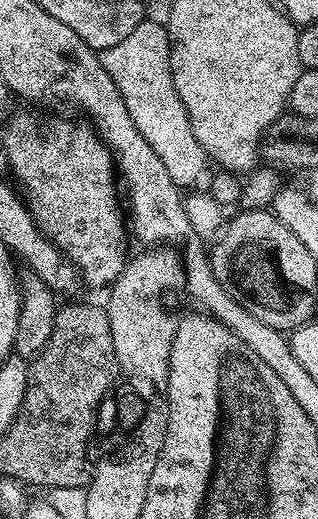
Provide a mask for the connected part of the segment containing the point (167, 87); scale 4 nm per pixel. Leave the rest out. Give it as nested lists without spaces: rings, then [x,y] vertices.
[[[151,20],[140,22],[138,28],[126,36],[126,40],[102,51],[100,63],[106,72],[110,72],[110,80],[114,80],[126,104],[126,112],[130,112],[130,120],[134,120],[134,128],[142,132],[146,144],[154,148],[162,164],[169,170],[170,180],[174,180],[178,187],[187,188],[200,177],[203,179],[206,155],[202,144],[198,144],[198,136],[194,136],[194,128],[190,128],[186,104],[182,104],[178,88],[174,88],[167,25],[160,23],[159,26]]]

